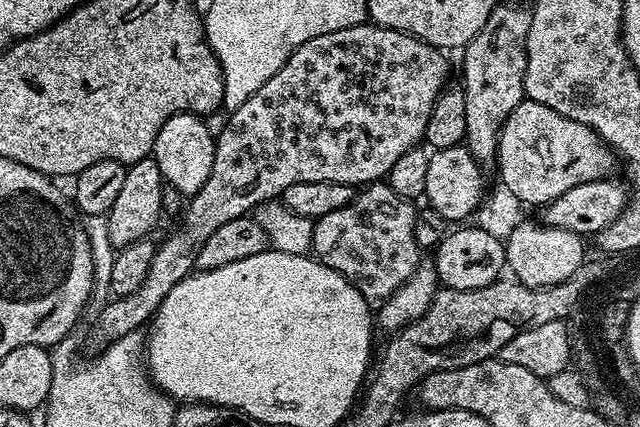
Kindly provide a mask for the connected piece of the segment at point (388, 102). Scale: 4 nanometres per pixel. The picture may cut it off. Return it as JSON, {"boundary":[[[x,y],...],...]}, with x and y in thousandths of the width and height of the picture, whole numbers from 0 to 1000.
{"boundary":[[[583,54],[552,59],[538,73],[481,91],[481,101],[469,108],[381,251],[355,272],[359,276],[353,295],[339,304],[325,429],[292,468],[297,473],[284,499],[284,520],[242,581],[238,625],[231,625],[225,663],[200,691],[172,700],[161,719],[153,742],[153,780],[161,801],[186,799],[194,785],[217,778],[247,731],[250,710],[263,700],[263,681],[305,637],[313,578],[325,569],[325,557],[342,532],[370,508],[386,506],[417,471],[439,464],[441,450],[456,438],[456,429],[511,424],[570,438],[595,426],[631,354],[644,354],[661,337],[669,269],[675,269],[681,232],[700,199],[697,178],[703,171],[703,152],[697,133],[692,117],[680,115],[653,87]]]}

